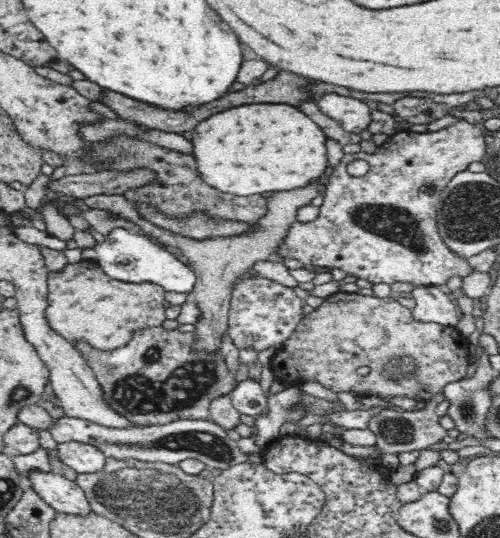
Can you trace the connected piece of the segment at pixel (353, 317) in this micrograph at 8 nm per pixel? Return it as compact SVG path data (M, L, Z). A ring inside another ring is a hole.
M338 291L323 300L323 303L314 311L309 312L300 321L296 330L285 340L281 348L277 348L274 356L269 362L269 366L273 371L273 375L277 380L287 383L287 388L296 387L300 382L317 382L322 386L333 390L334 392L351 392L358 397L362 396L406 396L412 400L429 401L436 396L442 394L444 386L452 382L463 382L468 374L468 366L471 364L471 353L469 351L469 340L463 334L460 334L454 326L442 326L435 322L420 322L413 317L412 311L406 306L402 306L396 301L395 295L388 298L376 298L374 295L361 295L360 293L346 293ZM366 366L370 368L368 375L362 376L358 374L358 368Z

